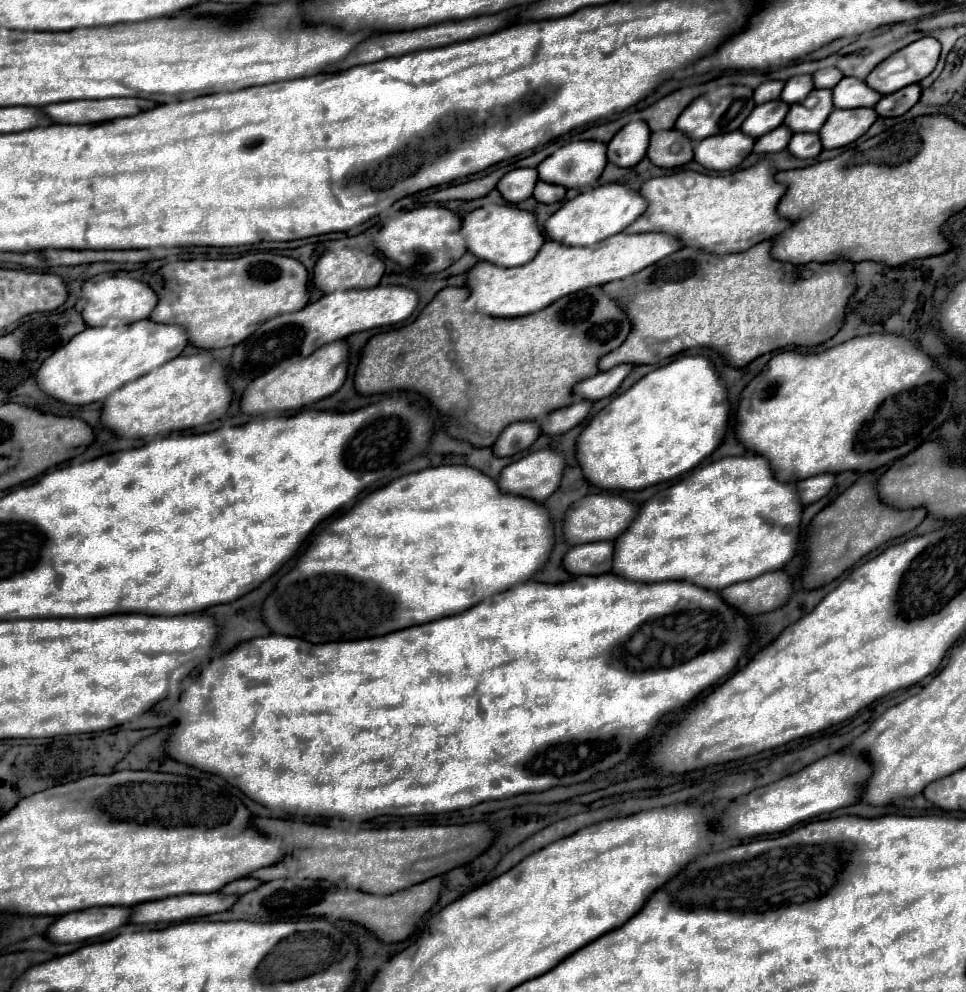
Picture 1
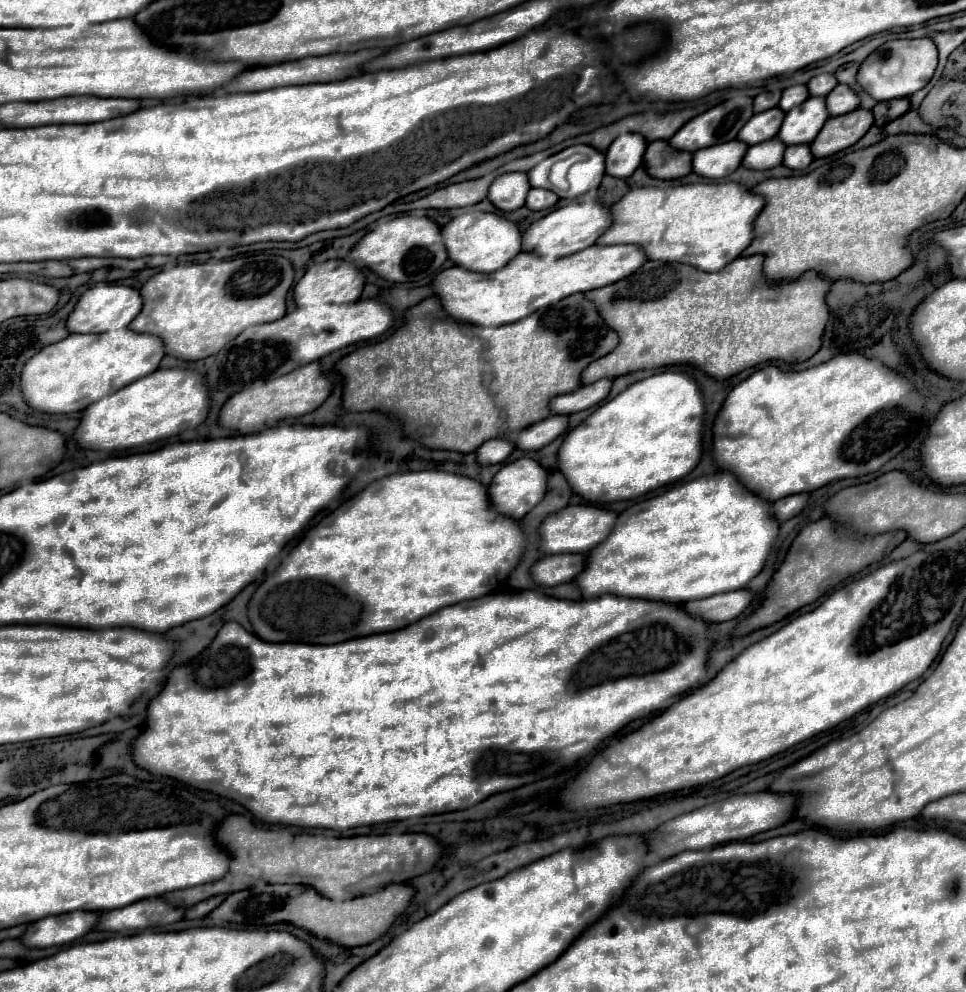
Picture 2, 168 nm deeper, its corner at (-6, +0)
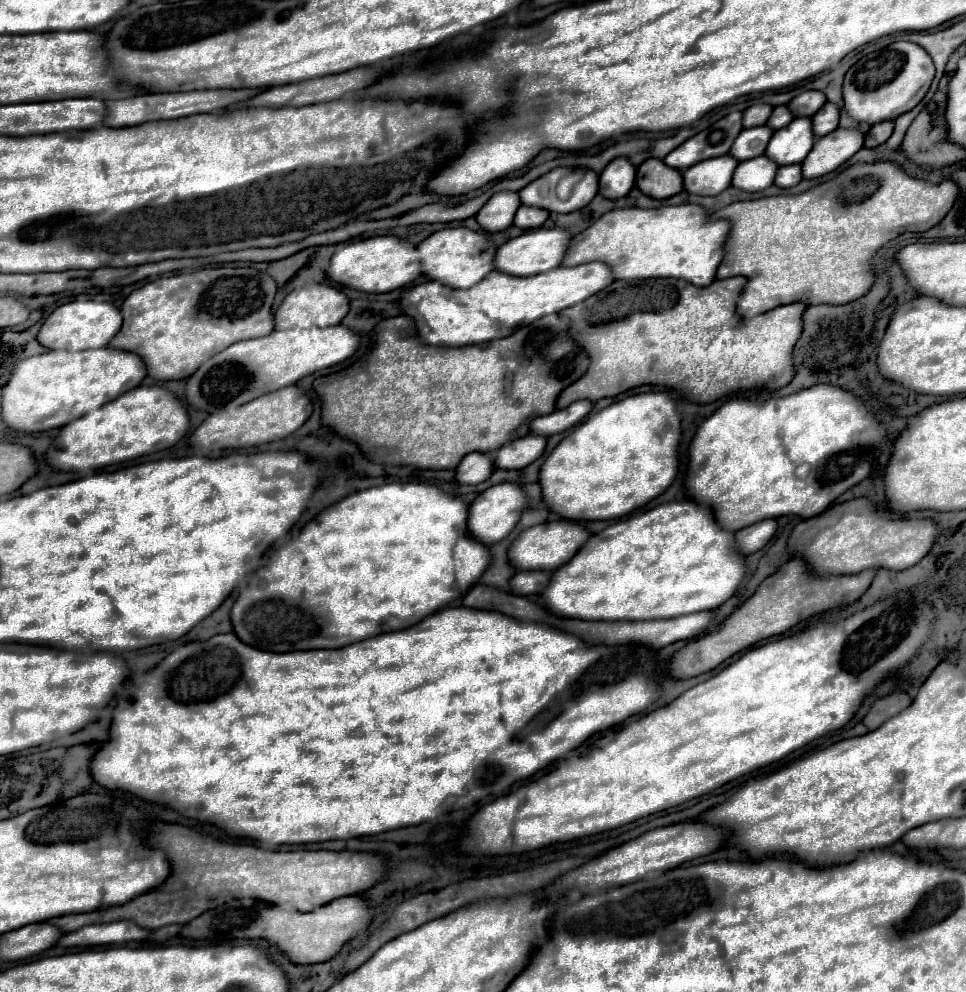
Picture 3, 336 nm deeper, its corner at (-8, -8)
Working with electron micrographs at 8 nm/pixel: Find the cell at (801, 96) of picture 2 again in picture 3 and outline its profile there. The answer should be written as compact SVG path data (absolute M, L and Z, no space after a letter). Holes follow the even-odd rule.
M780 105L780 107L776 107L776 109L772 111L772 117L768 119L768 123L766 123L766 125L768 125L772 131L778 131L778 129L786 127L792 119L794 119L794 117L792 117L790 109L788 109L786 105Z

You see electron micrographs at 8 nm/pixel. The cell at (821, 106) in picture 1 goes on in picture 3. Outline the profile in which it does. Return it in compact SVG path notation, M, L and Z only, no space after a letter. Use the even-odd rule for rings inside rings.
M800 117L794 119L784 129L774 131L772 141L768 143L766 149L766 157L770 161L776 161L778 167L802 163L812 145L814 145L812 121L808 117Z

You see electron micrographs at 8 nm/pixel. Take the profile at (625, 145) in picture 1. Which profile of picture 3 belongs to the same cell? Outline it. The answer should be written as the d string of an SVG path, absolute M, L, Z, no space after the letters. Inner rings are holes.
M618 157L606 165L606 169L600 173L600 187L598 193L606 199L620 199L628 195L628 191L634 187L636 167L624 159Z

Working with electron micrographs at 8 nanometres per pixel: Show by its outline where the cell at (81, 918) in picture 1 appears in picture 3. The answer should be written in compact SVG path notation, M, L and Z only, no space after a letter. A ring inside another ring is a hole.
M48 923L24 925L24 929L6 933L6 961L22 961L38 955L52 947L60 935L62 931Z

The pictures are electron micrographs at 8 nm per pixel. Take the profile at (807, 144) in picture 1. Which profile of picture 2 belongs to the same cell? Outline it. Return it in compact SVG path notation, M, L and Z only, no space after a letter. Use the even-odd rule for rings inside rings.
M792 145L784 151L784 165L790 169L806 169L814 161L810 145Z

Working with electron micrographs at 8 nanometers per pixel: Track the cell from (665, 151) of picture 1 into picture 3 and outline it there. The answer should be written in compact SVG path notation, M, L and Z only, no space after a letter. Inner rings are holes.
M650 159L636 171L636 187L652 199L666 199L682 191L682 175L660 159Z

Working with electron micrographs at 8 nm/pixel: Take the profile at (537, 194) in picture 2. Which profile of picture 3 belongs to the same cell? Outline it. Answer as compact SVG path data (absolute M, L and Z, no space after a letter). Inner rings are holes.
M522 205L518 211L516 211L516 217L514 217L514 225L518 229L538 229L544 225L544 221L548 219L548 211L544 209L536 209L536 207L526 207Z

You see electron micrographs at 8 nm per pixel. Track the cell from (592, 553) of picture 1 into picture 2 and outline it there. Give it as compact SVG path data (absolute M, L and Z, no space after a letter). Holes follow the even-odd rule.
M562 553L562 555L546 555L532 567L532 577L542 585L560 585L572 581L578 573L586 569L586 555L582 553Z

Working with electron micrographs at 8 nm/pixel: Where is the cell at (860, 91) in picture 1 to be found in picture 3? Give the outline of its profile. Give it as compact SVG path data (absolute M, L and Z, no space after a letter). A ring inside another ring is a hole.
M826 103L824 109L820 109L814 117L812 117L812 125L814 125L814 137L824 137L828 133L832 133L838 127L838 107L832 103Z

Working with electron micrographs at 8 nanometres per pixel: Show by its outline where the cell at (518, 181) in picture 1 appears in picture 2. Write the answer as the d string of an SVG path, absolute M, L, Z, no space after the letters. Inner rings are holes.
M506 173L490 185L488 199L502 211L514 211L526 203L528 191L530 181L526 173Z

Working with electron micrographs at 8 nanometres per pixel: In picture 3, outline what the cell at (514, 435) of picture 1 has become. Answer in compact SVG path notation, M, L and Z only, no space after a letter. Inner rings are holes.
M468 453L456 467L456 481L464 485L478 485L494 471L492 459L484 453Z

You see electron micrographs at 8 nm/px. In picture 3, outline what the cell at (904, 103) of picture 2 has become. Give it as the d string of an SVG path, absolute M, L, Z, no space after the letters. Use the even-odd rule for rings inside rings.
M882 121L882 123L876 123L876 125L872 125L872 129L870 129L870 133L868 133L870 137L864 141L864 147L878 147L878 145L882 145L890 135L892 135L892 121Z

